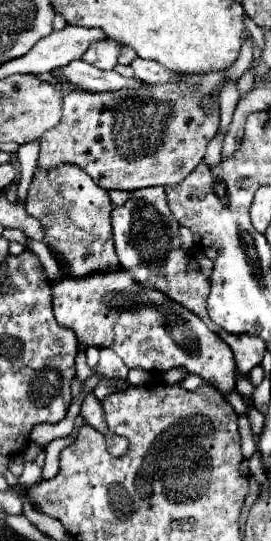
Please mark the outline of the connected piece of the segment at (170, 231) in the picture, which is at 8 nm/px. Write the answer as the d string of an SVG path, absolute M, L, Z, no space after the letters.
M140 188L130 192L126 204L112 210L110 220L116 254L120 258L120 264L130 272L130 276L140 280L140 284L148 284L168 294L174 302L186 306L204 322L208 322L206 298L210 293L210 280L200 274L200 266L196 266L196 262L190 260L180 248L180 226L176 224L164 200L164 190Z

